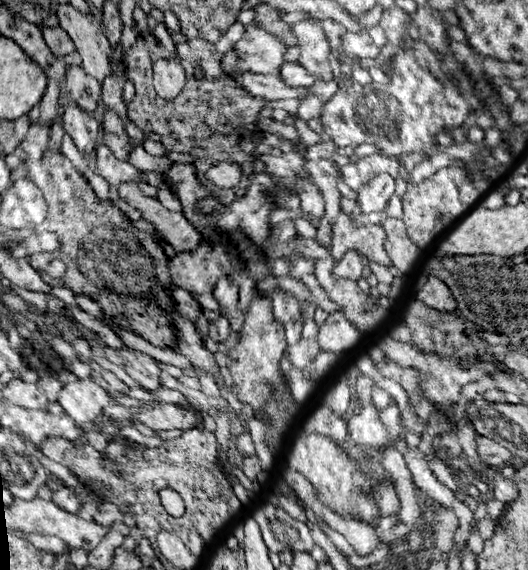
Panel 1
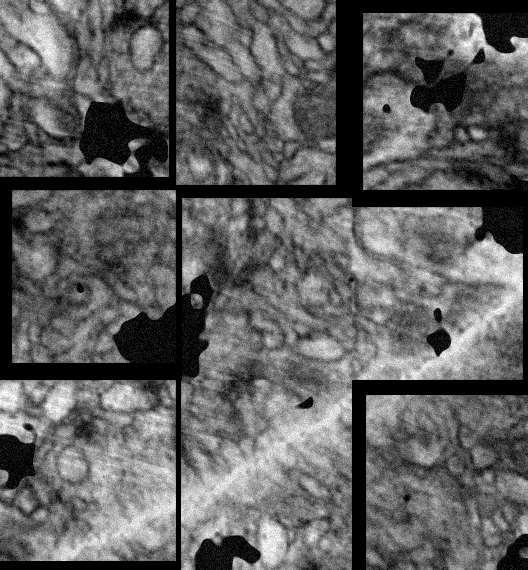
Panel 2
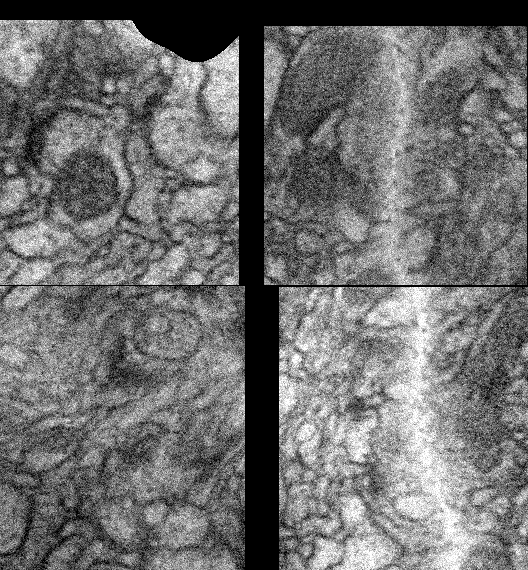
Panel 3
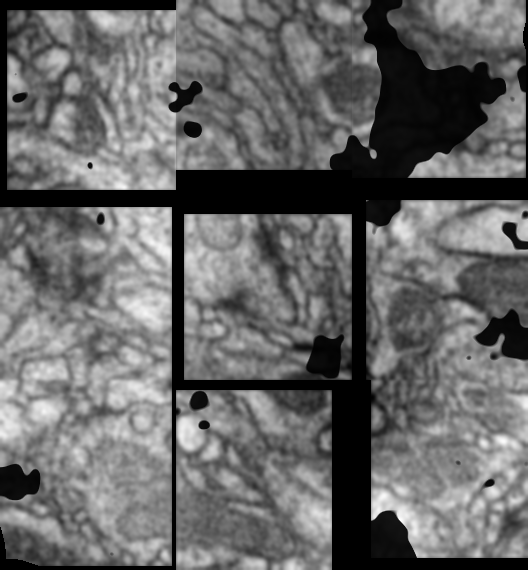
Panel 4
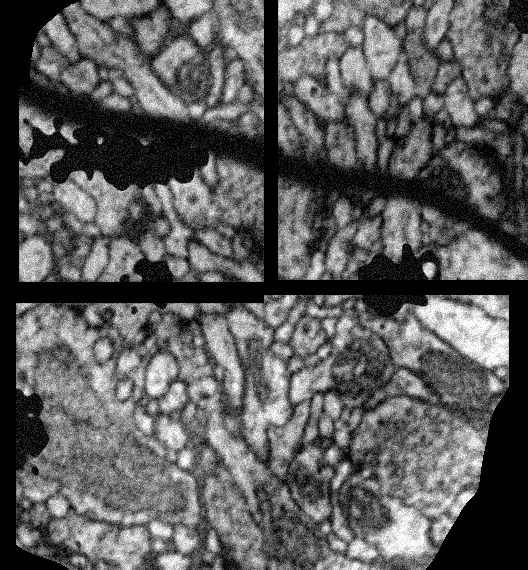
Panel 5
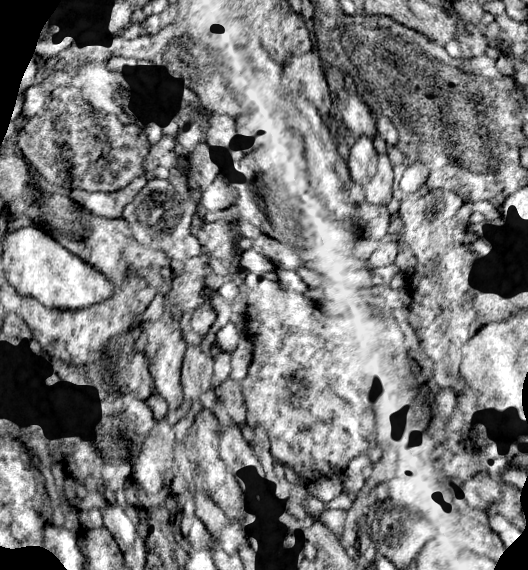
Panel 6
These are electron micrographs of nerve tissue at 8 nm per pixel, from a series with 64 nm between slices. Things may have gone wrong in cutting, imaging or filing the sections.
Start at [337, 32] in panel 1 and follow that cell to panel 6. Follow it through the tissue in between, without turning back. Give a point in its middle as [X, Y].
[135, 556]

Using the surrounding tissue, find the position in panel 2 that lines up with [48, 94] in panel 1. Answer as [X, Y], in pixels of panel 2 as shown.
[16, 101]

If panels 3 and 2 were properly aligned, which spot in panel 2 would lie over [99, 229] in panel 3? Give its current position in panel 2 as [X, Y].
[284, 122]

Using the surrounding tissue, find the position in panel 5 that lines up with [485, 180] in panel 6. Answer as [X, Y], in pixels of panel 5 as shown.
[56, 332]

